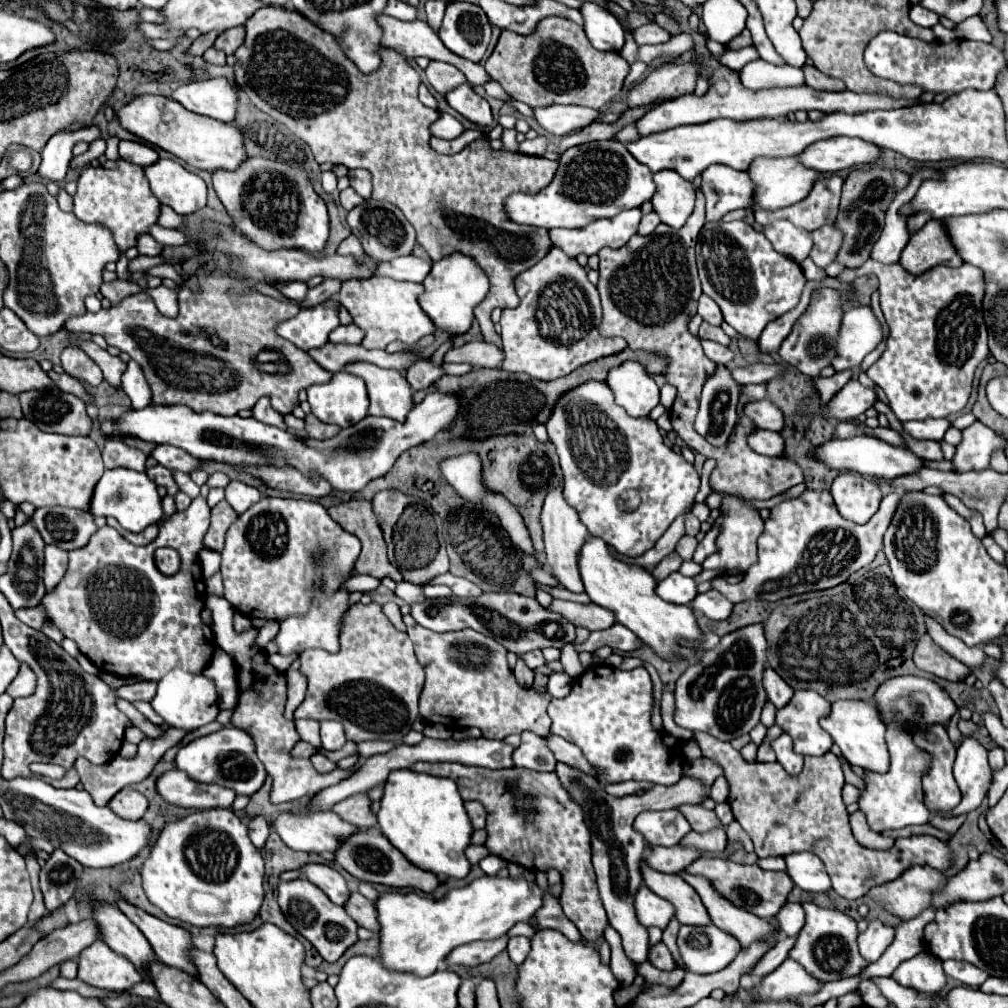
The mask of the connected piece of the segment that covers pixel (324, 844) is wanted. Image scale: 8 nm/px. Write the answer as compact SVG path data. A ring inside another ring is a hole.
M333 811L279 813L275 829L287 847L311 853L335 853L343 841L359 833L355 825L345 823Z

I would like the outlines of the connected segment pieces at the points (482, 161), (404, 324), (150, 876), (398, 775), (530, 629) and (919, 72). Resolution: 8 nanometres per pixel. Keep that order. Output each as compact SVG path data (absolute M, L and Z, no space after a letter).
M261 7L259 11L255 11L255 15L251 15L251 19L247 19L247 23L245 23L245 41L243 41L243 45L235 51L235 59L237 59L237 63L235 63L235 81L237 81L237 85L247 93L247 97L253 101L253 105L255 105L257 109L261 109L263 113L267 113L269 117L273 117L277 123L285 125L285 127L287 127L289 131L293 131L301 141L305 141L305 143L311 147L313 157L315 157L317 163L327 163L327 161L329 161L329 163L333 163L333 165L345 165L347 169L359 169L359 167L363 167L363 169L371 171L371 175L373 175L373 199L391 201L391 203L395 203L395 205L403 211L403 215L407 217L407 221L415 227L417 243L429 253L429 257L431 257L433 261L439 261L439 259L443 259L445 255L449 255L449 253L453 253L453 251L461 251L461 253L471 255L471 257L477 259L477 263L487 271L487 275L489 275L489 279L491 279L491 291L489 291L487 297L475 307L475 319L477 319L477 323L479 323L479 327L481 327L483 339L485 339L487 343L495 343L495 345L503 351L501 335L497 335L497 331L495 331L495 327L493 327L493 321L491 321L491 311L493 311L495 307L505 309L505 307L517 307L517 305L519 305L519 297L517 297L517 293L515 293L515 289L513 289L515 277L517 277L519 273L523 273L525 269L533 267L533 265L535 265L539 259L543 259L543 257L549 253L549 249L551 249L551 239L547 239L549 231L543 231L541 227L519 227L519 223L511 223L511 219L507 219L507 215L503 215L503 199L507 199L507 195L513 195L515 191L531 191L531 193L535 193L535 191L547 187L547 183L551 183L551 179L553 179L553 175L555 175L555 171L557 171L557 161L551 161L551 159L545 159L545 157L531 157L531 155L523 155L523 153L493 151L493 149L487 145L485 139L477 139L477 141L469 143L463 151L459 151L459 153L455 153L455 155L439 155L439 153L435 153L435 151L429 147L429 137L431 137L429 125L439 117L439 111L429 109L429 107L425 107L425 105L419 101L419 97L417 97L417 87L419 87L421 79L419 79L417 71L407 63L407 59L405 59L403 55L399 55L397 51L387 49L387 51L385 51L385 63L379 67L379 71L365 75L365 73L361 73L361 71L355 67L353 61L349 61L349 59L345 57L345 53L341 51L341 47L337 45L337 41L333 39L333 35L325 33L323 29L319 29L317 25L313 25L311 21L305 23L305 17L303 17L301 13L291 11L291 9L285 9L285 7Z
M391 277L349 279L339 291L339 303L351 313L353 323L365 331L361 345L367 349L385 349L393 341L415 345L421 337L435 333L435 323L431 323L431 319L427 319L425 311L419 307L417 299L421 293L421 283L395 281Z
M205 809L165 825L141 867L143 887L153 905L169 917L197 927L235 927L251 921L263 901L263 859L247 837L247 827L231 809Z
M411 769L391 771L383 787L377 823L379 831L391 841L391 845L395 845L413 865L433 871L435 875L457 879L469 873L471 863L463 851L469 845L473 827L453 779L415 773Z
M495 591L495 593L481 593L479 597L449 597L449 599L425 599L421 603L413 603L411 617L431 629L431 631L459 631L471 627L485 635L491 635L495 641L503 643L509 651L523 655L531 649L545 649L545 647L563 647L567 641L573 643L575 627L557 613L543 609L535 599L515 595L511 591Z
M881 31L865 47L865 65L867 69L881 77L895 81L899 85L917 85L929 93L961 93L963 89L981 89L987 91L995 87L997 73L1007 65L1003 53L991 43L955 39L951 43L925 43L921 39L905 37L891 31Z

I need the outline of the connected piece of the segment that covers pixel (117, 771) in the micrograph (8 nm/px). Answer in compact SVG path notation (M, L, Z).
M169 727L167 731L163 731L163 737L159 737L159 739L145 737L145 739L139 743L139 751L137 751L137 757L135 757L135 759L115 757L115 759L111 759L111 761L107 761L107 763L103 763L103 765L93 765L93 763L87 761L85 757L79 757L79 759L75 761L75 771L79 773L81 783L85 785L85 791L93 797L95 805L107 805L117 791L121 791L123 787L133 785L133 783L139 783L141 779L145 779L145 777L151 773L151 769L155 767L155 763L161 759L161 755L163 755L169 747L173 747L177 741L181 741L183 735L185 735L183 731Z

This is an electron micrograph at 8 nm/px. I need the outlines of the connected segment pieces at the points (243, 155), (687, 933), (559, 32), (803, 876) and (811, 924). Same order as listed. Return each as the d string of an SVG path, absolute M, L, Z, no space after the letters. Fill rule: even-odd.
M161 95L135 97L119 111L119 117L121 117L121 125L127 131L131 131L133 135L141 137L151 145L157 145L173 153L175 157L183 159L187 165L197 169L235 171L249 157L243 147L243 133L237 131L235 125L219 123L217 119L205 115L195 115L193 111L187 111L181 103L175 103L169 97L161 97Z
M683 925L677 935L677 947L687 971L693 973L715 973L727 967L741 951L739 941L715 925Z
M553 15L541 19L531 35L501 31L495 51L485 61L485 71L497 79L511 97L529 107L565 103L601 109L621 91L629 63L615 51L595 51L577 23Z
M811 851L793 853L793 855L787 855L785 861L787 861L789 877L803 891L823 893L831 889L831 877L827 875L823 861L815 853Z
M803 903L803 909L807 919L803 931L799 931L797 935L793 949L789 951L789 957L799 961L813 977L821 981L837 981L861 973L867 967L867 963L863 961L857 949L857 923L837 909L823 909L815 903Z

